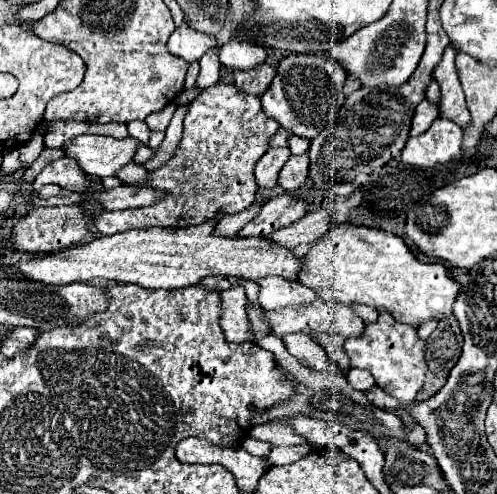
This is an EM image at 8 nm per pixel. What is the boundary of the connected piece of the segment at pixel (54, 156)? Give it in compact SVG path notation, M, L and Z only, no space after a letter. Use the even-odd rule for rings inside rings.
M46 148L46 150L40 154L40 158L38 158L36 162L38 162L38 164L44 168L44 166L48 166L52 160L58 160L58 158L62 158L62 156L64 156L64 154L60 152L60 148L56 148L56 150Z

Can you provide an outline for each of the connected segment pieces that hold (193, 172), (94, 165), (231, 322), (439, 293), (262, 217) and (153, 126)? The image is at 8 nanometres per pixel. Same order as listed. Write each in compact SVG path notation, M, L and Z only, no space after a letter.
M218 82L212 88L206 88L192 104L188 114L184 116L184 132L182 140L174 152L174 156L160 168L152 170L152 178L142 184L130 184L130 186L148 186L154 190L164 190L166 196L160 202L154 202L152 206L144 208L130 208L130 210L118 210L118 212L100 212L92 218L94 226L100 234L112 236L118 232L134 230L134 228L184 228L184 226L198 226L204 224L216 214L236 214L250 206L254 202L254 194L258 190L258 184L254 180L254 166L262 158L262 154L270 148L268 142L276 134L280 124L274 118L268 118L262 110L260 98L254 94L244 94L234 84Z
M76 136L62 144L68 158L76 160L80 170L88 176L114 176L122 166L134 160L134 150L140 142L134 138L110 138L110 136Z
M232 286L228 290L220 290L220 326L224 330L224 338L228 342L246 342L252 340L250 322L246 318L246 294L240 290L240 286Z
M332 222L328 234L312 244L302 258L298 280L316 290L322 300L386 308L398 322L416 326L432 318L450 316L454 298L460 292L460 284L448 276L442 264L420 262L400 236L380 228L348 226L342 222Z
M290 192L278 194L262 206L260 214L248 226L244 226L238 232L238 236L240 238L268 236L270 232L300 220L306 214L306 208L308 208L308 202L302 198L296 198L294 194Z
M171 102L170 104L166 105L161 111L150 114L145 119L145 122L151 131L165 131L176 109L176 103Z

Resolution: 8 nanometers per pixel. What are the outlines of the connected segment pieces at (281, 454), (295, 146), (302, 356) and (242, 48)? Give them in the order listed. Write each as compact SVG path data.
M282 446L282 448L274 448L270 452L270 456L266 458L272 466L284 466L284 464L292 464L298 462L300 458L304 458L310 452L310 448L300 448L300 446Z
M290 136L290 150L292 154L304 154L310 146L310 140L308 138L300 138L300 136Z
M284 334L280 336L284 346L288 346L288 352L298 358L302 366L310 366L312 370L328 370L332 362L328 360L322 346L316 344L316 340L308 334Z
M230 40L228 44L224 44L218 52L220 64L224 64L226 68L234 70L250 70L262 62L266 62L266 50L248 42L238 42L238 40Z

